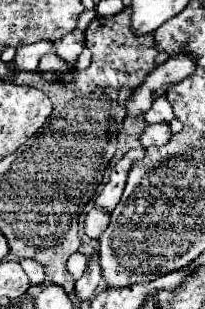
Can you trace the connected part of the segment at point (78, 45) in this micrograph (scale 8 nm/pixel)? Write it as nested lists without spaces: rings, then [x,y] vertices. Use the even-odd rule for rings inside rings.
[[[75,29],[75,31],[63,35],[63,39],[53,41],[53,47],[55,47],[55,53],[57,53],[71,69],[75,69],[77,57],[79,57],[79,53],[81,53],[83,47],[85,47],[85,33],[83,33],[81,29]]]

